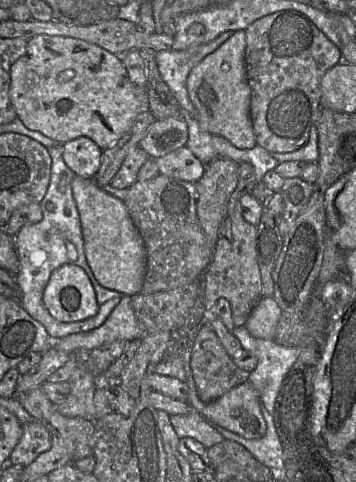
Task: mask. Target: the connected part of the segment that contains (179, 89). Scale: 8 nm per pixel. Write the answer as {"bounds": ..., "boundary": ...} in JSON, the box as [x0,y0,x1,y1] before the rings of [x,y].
{"bounds":[155,31,235,118],"boundary":[[[226,31],[209,43],[192,46],[186,50],[170,49],[156,52],[155,60],[159,73],[176,98],[181,111],[188,112],[196,118],[196,109],[188,96],[186,87],[188,75],[207,55],[228,40],[233,32],[235,31]]]}

